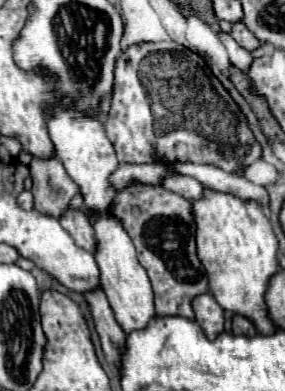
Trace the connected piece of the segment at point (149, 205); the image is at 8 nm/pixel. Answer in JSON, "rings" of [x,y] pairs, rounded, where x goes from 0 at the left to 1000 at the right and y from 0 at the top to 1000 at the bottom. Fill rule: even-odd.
{"rings":[[[477,471],[414,491],[386,542],[428,568],[477,629],[484,670],[519,696],[540,742],[547,803],[681,818],[674,767],[730,747],[730,706],[688,655],[688,619],[674,604],[674,517],[575,481]]]}

